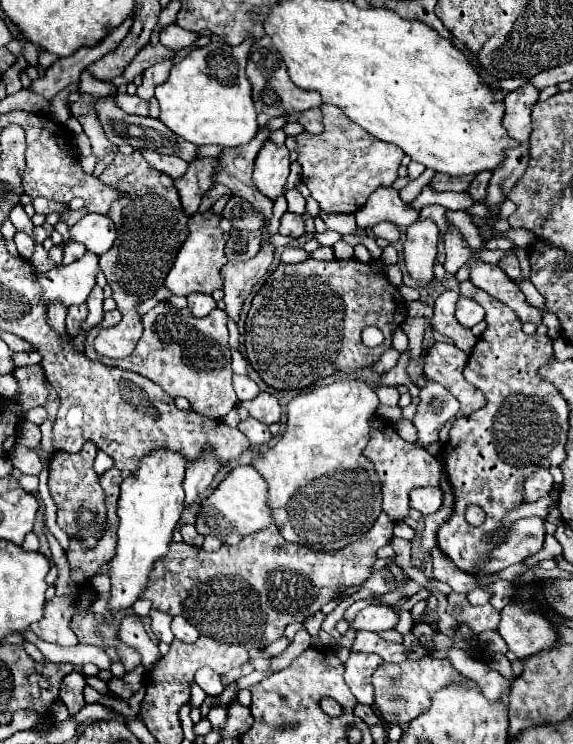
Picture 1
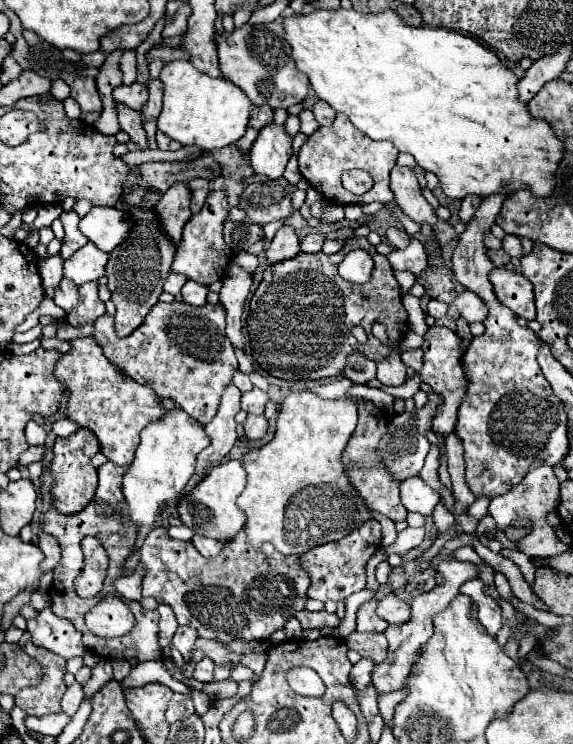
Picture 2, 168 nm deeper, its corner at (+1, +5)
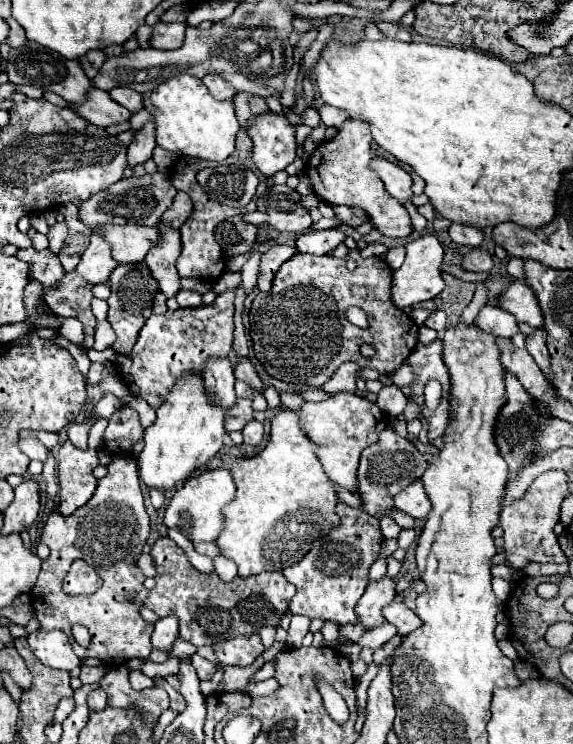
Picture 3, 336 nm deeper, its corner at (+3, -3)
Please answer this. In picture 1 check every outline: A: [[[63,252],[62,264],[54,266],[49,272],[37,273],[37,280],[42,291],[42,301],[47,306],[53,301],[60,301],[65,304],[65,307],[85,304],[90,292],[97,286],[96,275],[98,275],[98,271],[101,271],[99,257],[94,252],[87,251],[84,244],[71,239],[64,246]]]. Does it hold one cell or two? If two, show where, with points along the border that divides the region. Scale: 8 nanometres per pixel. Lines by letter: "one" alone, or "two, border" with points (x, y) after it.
A: two, border (87, 251), (70, 263), (61, 264)

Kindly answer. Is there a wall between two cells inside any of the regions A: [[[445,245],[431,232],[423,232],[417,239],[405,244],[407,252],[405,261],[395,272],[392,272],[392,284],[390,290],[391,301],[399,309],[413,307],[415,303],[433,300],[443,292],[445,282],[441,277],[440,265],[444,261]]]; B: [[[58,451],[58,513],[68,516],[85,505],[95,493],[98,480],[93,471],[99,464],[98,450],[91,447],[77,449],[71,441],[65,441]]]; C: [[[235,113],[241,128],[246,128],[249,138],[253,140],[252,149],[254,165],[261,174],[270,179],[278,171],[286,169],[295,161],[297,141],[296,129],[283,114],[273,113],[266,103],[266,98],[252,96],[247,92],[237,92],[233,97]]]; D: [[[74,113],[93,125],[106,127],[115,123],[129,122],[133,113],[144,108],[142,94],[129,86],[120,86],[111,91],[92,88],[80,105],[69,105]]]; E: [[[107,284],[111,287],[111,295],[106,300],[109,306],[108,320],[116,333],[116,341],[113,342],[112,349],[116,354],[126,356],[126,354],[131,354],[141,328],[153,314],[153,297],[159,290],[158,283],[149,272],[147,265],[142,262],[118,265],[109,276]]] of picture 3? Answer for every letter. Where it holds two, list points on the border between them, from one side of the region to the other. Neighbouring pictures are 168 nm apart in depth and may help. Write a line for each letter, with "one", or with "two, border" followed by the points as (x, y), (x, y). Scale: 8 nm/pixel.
A: one
B: one
C: two, border (269, 111), (267, 110), (254, 116), (247, 123), (246, 128)
D: two, border (108, 92), (114, 100), (132, 113)
E: one

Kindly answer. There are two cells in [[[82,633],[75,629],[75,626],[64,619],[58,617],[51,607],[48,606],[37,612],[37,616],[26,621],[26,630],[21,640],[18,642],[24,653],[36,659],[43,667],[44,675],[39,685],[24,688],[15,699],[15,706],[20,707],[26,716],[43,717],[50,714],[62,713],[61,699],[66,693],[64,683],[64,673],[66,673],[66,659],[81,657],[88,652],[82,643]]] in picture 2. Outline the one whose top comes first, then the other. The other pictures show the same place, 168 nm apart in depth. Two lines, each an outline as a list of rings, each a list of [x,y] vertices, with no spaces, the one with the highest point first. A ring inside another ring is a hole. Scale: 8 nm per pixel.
[[[48,606],[37,612],[37,616],[26,621],[26,630],[30,633],[34,645],[52,651],[66,659],[81,657],[88,652],[82,643],[82,633],[75,626],[58,617]]]
[[[25,630],[18,642],[24,653],[36,659],[43,667],[44,675],[39,685],[24,688],[15,699],[15,706],[20,707],[26,716],[43,717],[62,713],[61,699],[66,693],[64,673],[66,660],[52,651],[34,645],[30,633]]]

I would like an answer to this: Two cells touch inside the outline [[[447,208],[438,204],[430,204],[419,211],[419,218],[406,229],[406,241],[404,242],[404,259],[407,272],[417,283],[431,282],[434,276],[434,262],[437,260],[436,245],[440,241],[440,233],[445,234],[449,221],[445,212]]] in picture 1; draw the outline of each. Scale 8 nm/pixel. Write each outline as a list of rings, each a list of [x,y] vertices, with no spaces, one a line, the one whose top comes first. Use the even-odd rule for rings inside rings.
[[[430,204],[424,208],[421,208],[419,211],[419,217],[421,217],[421,219],[431,218],[431,220],[437,224],[440,233],[444,235],[449,225],[449,221],[445,215],[446,211],[447,208],[444,208],[444,206]]]
[[[421,217],[406,229],[404,259],[407,272],[417,283],[431,282],[434,276],[434,262],[437,260],[436,245],[440,231],[431,218]]]

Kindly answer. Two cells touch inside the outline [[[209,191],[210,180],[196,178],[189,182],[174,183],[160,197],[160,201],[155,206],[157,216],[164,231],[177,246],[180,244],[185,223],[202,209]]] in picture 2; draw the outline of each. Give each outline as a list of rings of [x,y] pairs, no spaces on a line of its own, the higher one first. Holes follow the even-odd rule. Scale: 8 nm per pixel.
[[[196,178],[190,180],[188,183],[192,192],[190,209],[193,214],[196,214],[199,213],[199,210],[205,205],[205,200],[207,200],[209,196],[210,180],[206,178]]]
[[[177,182],[169,187],[155,206],[161,226],[171,240],[180,244],[185,223],[194,215],[190,209],[192,192],[188,182]]]

